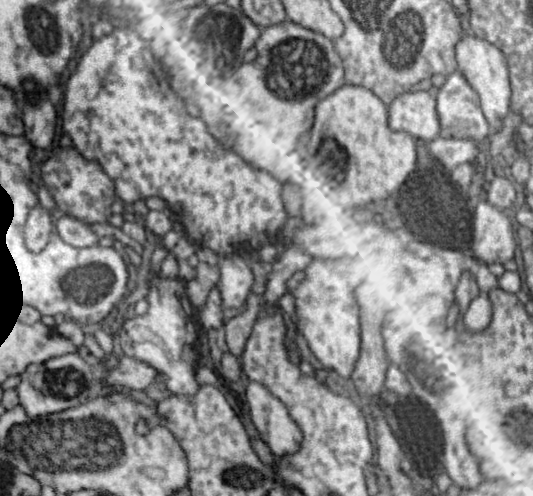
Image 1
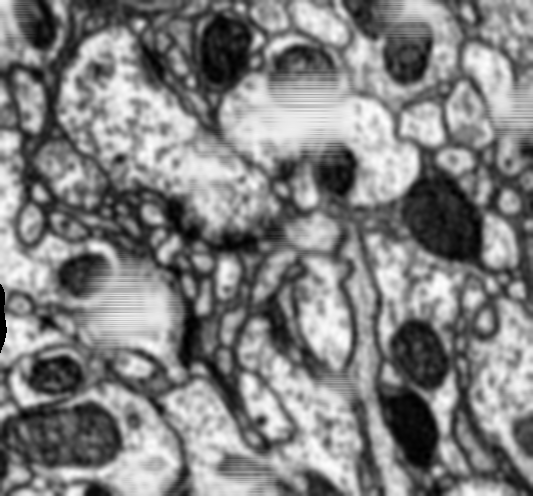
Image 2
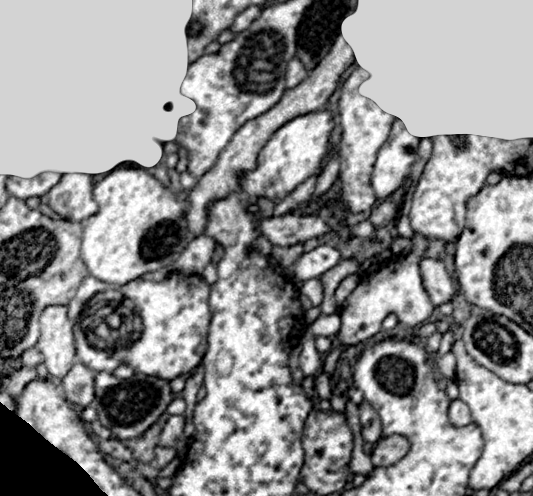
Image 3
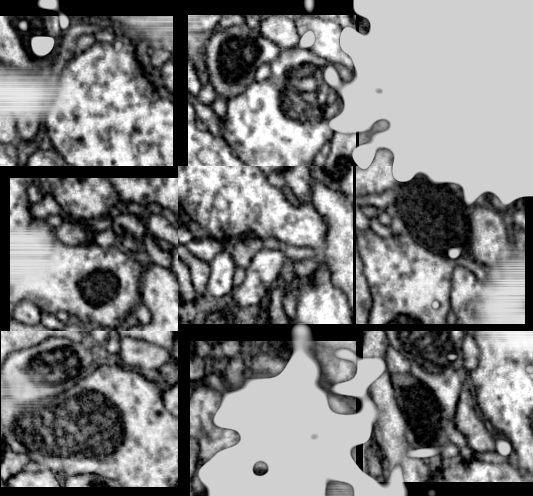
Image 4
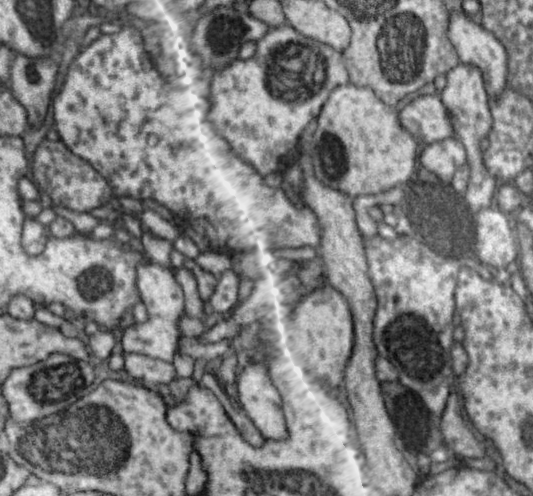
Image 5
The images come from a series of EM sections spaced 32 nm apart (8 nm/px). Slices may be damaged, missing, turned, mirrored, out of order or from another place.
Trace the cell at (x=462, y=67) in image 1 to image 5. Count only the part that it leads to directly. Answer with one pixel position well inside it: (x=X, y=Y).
(x=475, y=46)

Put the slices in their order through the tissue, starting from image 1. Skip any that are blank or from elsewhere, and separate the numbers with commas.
1, 2, 3, 4, 5

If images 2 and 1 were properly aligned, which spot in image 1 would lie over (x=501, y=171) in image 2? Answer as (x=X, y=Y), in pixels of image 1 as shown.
(x=494, y=163)

